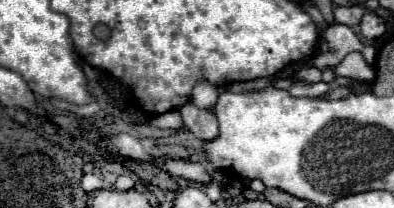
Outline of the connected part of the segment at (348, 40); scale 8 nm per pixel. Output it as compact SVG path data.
M331 24L319 40L319 50L313 56L313 66L317 66L319 70L323 68L335 68L349 52L363 52L367 62L373 64L377 58L377 48L365 48L357 34L343 24Z

